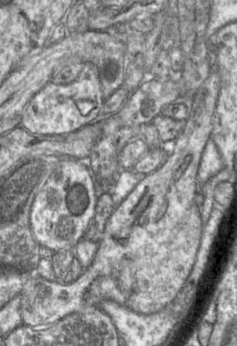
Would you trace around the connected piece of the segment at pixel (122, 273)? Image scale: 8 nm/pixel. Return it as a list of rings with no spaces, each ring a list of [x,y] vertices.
[[[213,69],[198,90],[185,97],[184,100],[189,107],[189,117],[185,121],[183,130],[173,142],[172,153],[158,170],[146,175],[116,206],[107,220],[92,264],[71,284],[46,281],[36,274],[31,274],[26,280],[19,294],[23,325],[30,327],[52,325],[69,314],[88,307],[99,307],[104,300],[113,300],[140,314],[153,314],[175,299],[192,270],[200,245],[203,223],[195,201],[195,195],[198,193],[197,173],[204,148],[211,138],[220,84],[220,75],[216,69]]]

